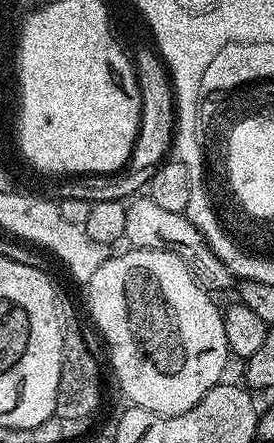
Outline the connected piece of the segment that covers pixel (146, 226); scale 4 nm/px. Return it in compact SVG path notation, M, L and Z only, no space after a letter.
M147 196L133 197L126 205L126 228L124 238L127 245L141 250L173 250L192 270L197 279L209 291L228 290L234 283L234 275L227 264L208 246L198 227L188 219L187 213L169 212Z

